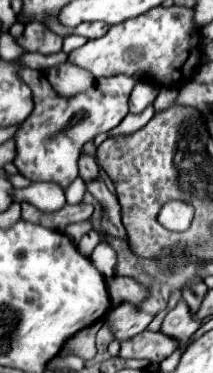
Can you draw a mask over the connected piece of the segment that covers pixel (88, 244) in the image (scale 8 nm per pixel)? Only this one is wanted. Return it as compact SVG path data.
M92 229L92 231L88 231L82 239L80 239L80 243L78 243L78 249L82 251L82 255L90 255L92 253L92 249L96 247L100 243L100 233L96 231L96 229Z

